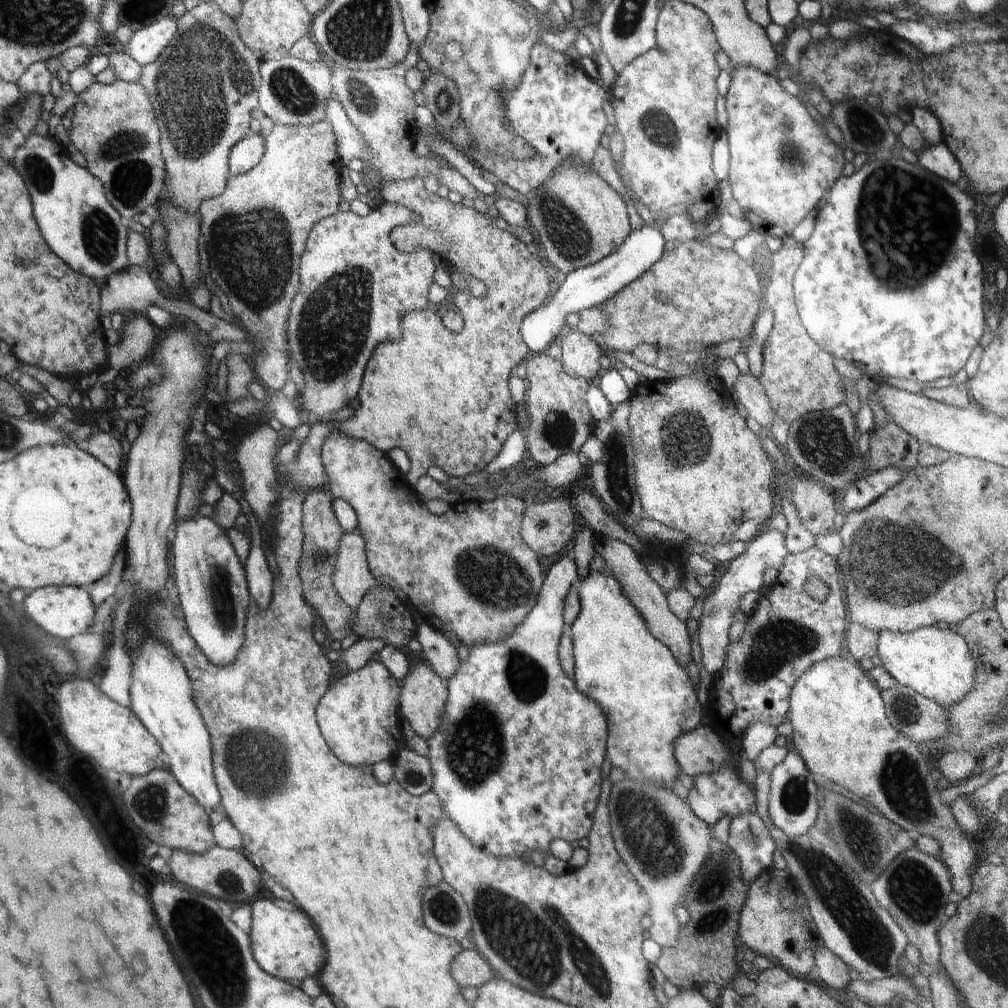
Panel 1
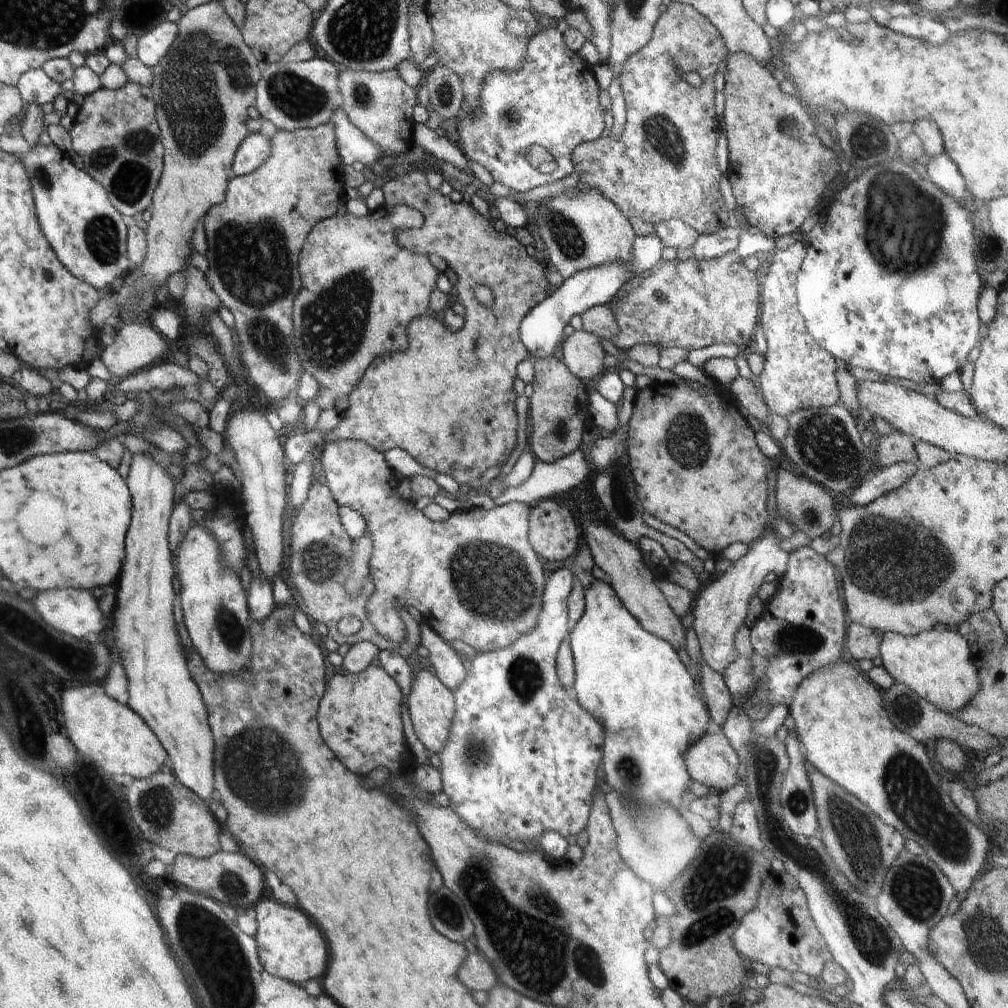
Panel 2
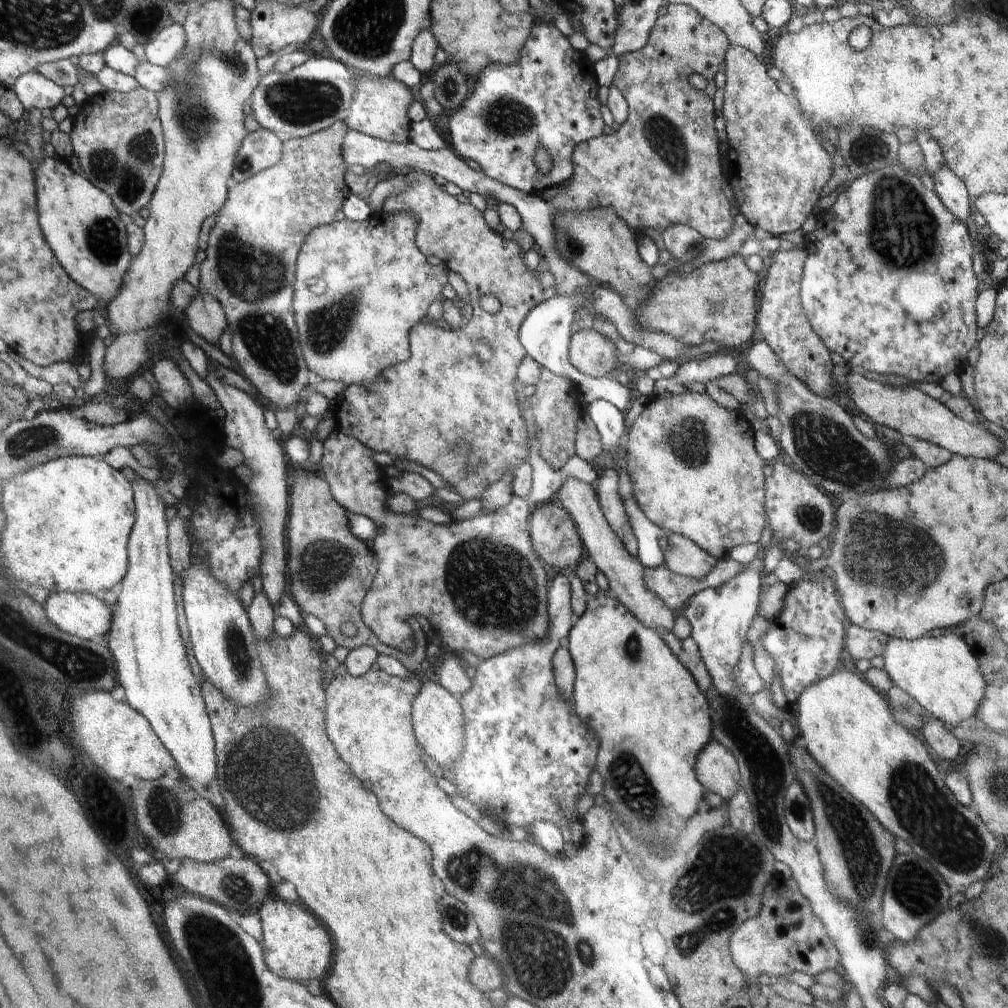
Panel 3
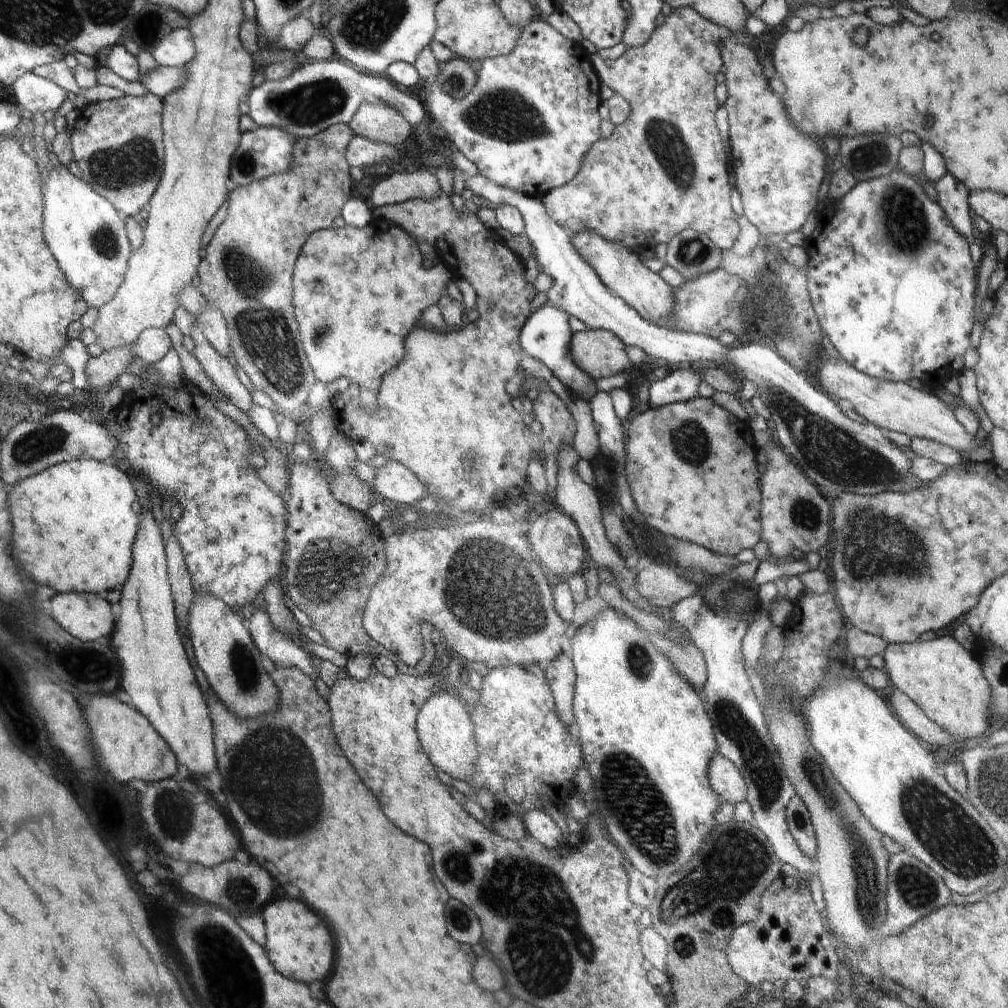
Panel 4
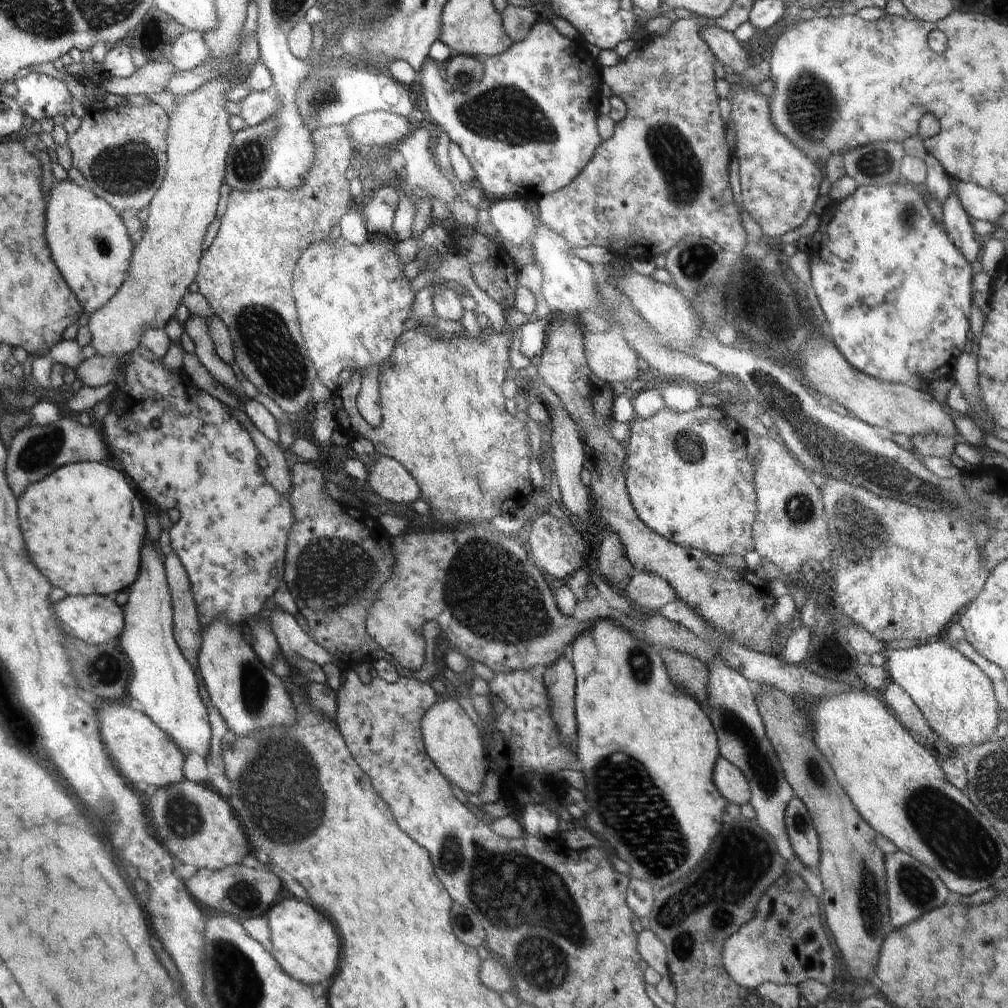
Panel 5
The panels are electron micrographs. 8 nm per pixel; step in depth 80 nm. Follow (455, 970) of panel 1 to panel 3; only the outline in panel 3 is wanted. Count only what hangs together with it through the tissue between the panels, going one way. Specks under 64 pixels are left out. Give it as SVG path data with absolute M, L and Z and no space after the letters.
M484 952L472 961L469 976L472 986L485 994L504 986L499 964Z

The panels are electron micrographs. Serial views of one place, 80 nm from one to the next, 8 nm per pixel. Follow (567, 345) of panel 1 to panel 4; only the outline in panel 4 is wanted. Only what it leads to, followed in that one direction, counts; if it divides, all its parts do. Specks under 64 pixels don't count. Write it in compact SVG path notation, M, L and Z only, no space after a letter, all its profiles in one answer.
M606 329L572 332L569 348L574 364L592 380L615 374L624 376L632 365L626 345Z

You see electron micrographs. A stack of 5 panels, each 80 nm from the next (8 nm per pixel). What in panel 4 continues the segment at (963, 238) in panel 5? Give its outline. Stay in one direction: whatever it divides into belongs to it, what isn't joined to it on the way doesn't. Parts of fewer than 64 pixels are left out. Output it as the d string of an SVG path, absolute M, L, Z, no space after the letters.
M947 172L935 184L935 188L938 192L939 200L937 203L939 207L944 211L948 224L967 240L972 260L977 268L983 254L980 246L972 238L972 232L974 232L972 227L973 213L968 204L969 192L966 186Z

